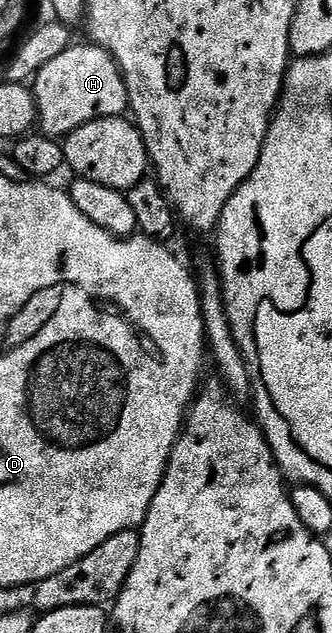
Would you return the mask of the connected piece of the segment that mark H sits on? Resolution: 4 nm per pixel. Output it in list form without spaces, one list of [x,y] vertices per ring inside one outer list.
[[[92,42],[74,43],[59,58],[51,58],[43,70],[39,70],[31,84],[31,91],[37,102],[39,128],[44,135],[64,138],[79,126],[92,120],[102,120],[108,116],[125,116],[130,111],[129,91],[125,85],[125,77],[117,67],[117,61],[105,48],[98,48]]]

